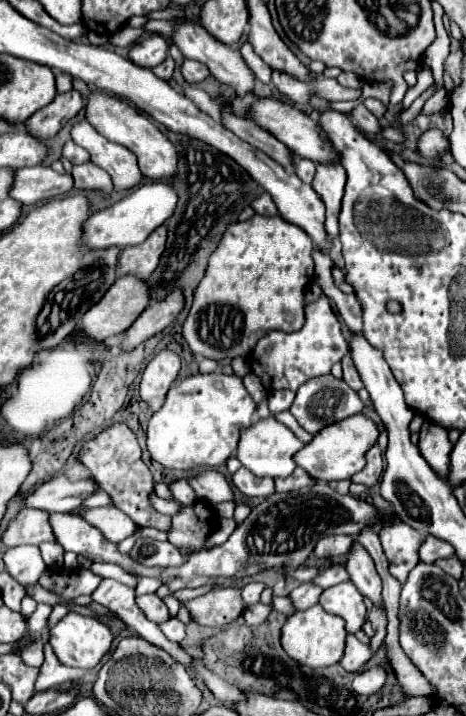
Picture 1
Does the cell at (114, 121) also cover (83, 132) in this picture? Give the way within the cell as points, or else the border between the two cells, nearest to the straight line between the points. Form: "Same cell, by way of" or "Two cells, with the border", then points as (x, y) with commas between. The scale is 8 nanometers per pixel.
Two cells, with the border (87, 121), (95, 127), (95, 130), (101, 136), (131, 150), (137, 157), (140, 171), (144, 177)

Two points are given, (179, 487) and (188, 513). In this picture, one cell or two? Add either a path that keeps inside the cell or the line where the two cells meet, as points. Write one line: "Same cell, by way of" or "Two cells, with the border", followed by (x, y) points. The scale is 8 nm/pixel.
Two cells, with the border (174, 499), (179, 500), (179, 502), (182, 502), (183, 504), (192, 504), (193, 502), (196, 502), (197, 499)

